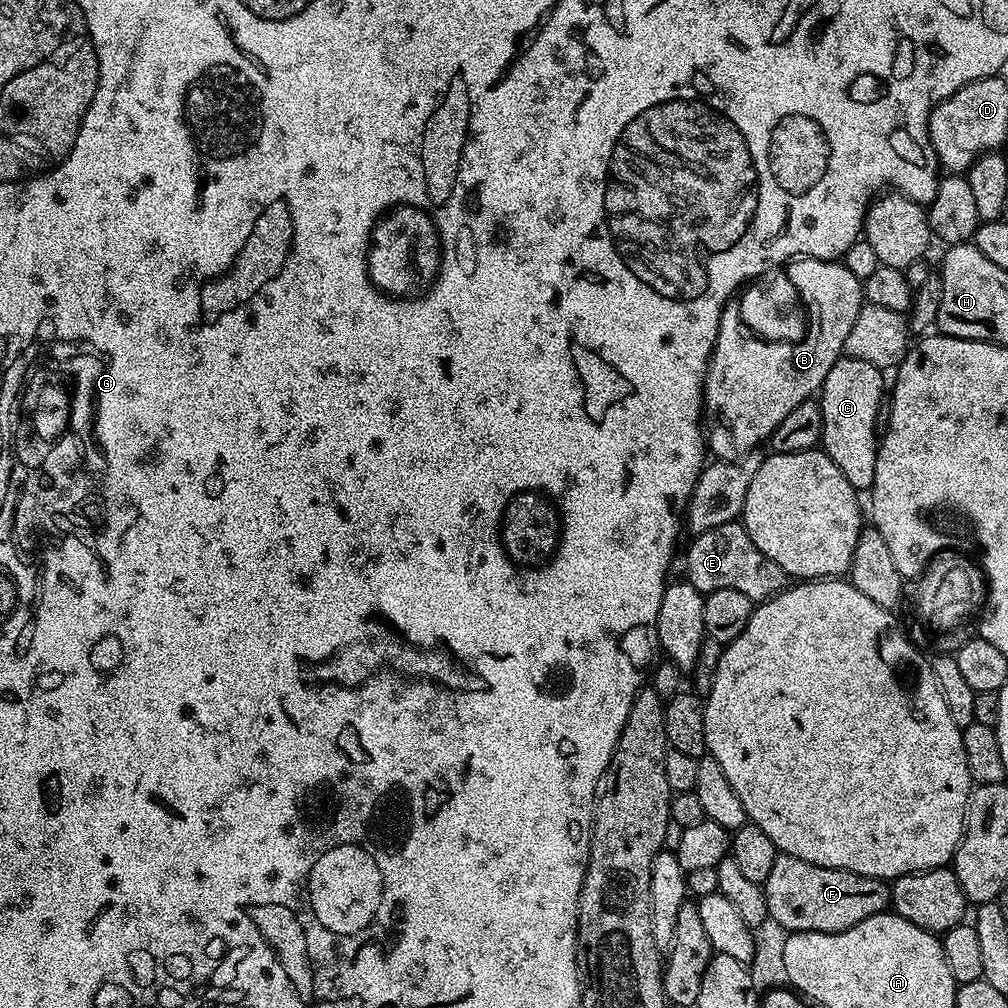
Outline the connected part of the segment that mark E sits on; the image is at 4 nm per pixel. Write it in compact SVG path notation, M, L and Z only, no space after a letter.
M743 523L716 524L712 528L703 529L700 537L688 548L688 557L684 560L684 568L688 571L687 583L693 584L702 593L714 590L739 590L754 602L763 602L784 592L789 587L790 577L778 562L770 562L766 554L762 554L754 546L750 534Z

